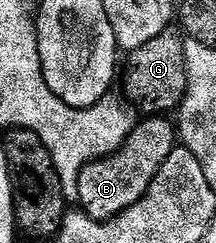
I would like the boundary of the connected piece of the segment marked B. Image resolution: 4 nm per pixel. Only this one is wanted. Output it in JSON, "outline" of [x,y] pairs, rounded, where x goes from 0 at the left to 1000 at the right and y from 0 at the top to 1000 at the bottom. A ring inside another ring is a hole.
{"outline":[[[676,486],[625,506],[620,531],[593,551],[593,568],[509,642],[472,658],[435,658],[421,675],[380,687],[380,712],[361,724],[361,782],[352,823],[366,823],[375,868],[431,905],[514,905],[523,889],[551,889],[593,848],[648,831],[704,765],[704,733],[759,683],[778,634],[815,601],[815,527],[769,486]]]}

